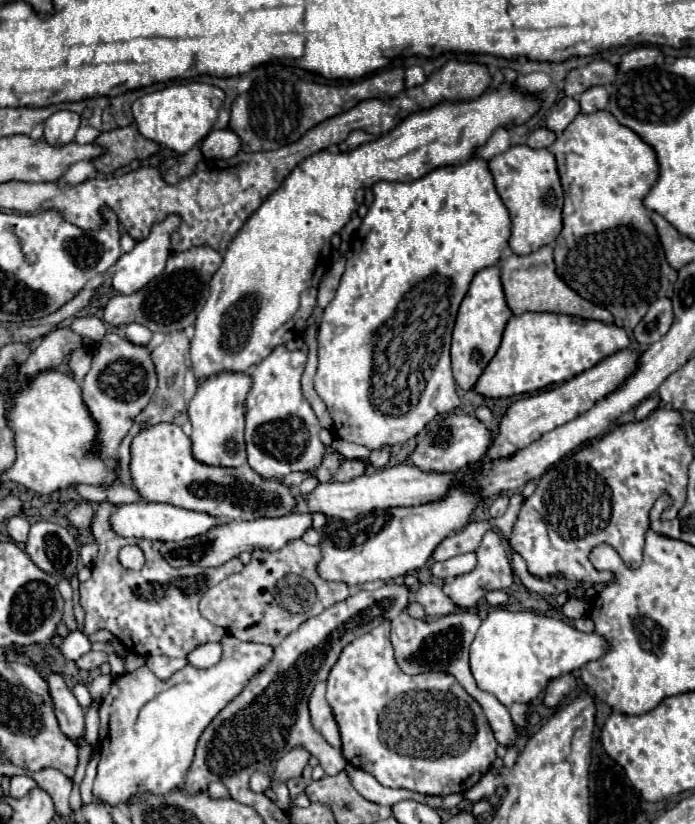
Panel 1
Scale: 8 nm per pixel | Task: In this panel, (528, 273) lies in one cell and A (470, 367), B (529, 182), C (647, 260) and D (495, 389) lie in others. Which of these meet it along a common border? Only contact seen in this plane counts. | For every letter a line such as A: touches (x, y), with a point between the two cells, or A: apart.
A: touches (503, 290)
B: touches (530, 252)
C: touches (576, 290)
D: touches (564, 313)

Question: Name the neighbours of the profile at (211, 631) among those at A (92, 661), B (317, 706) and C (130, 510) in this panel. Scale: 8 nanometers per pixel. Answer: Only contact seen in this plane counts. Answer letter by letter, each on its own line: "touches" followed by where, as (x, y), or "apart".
A: apart
B: apart
C: touches (129, 536)

